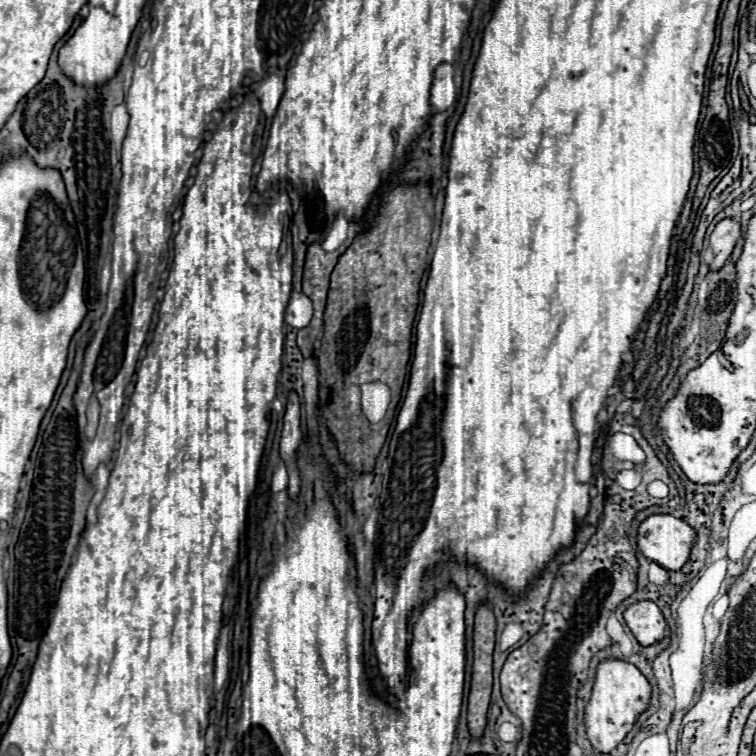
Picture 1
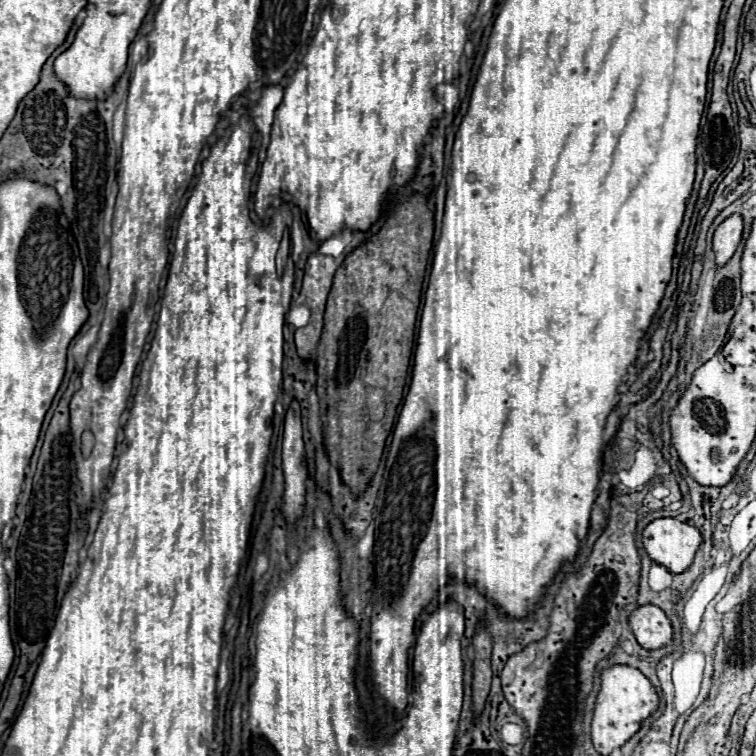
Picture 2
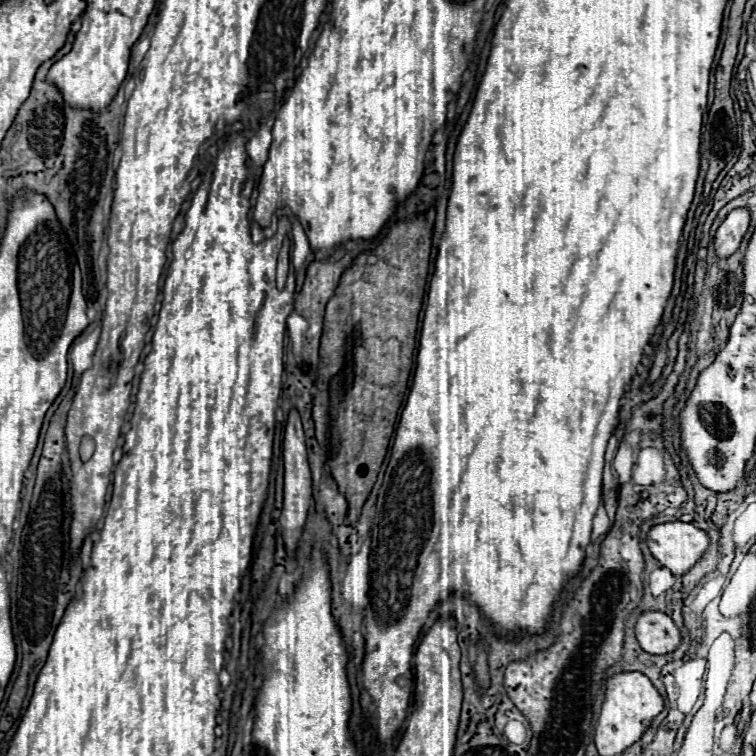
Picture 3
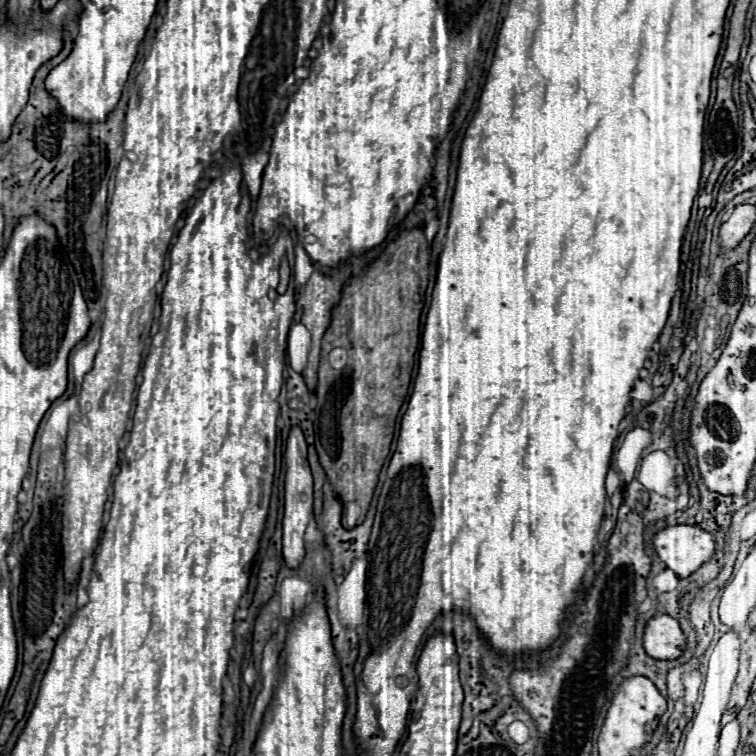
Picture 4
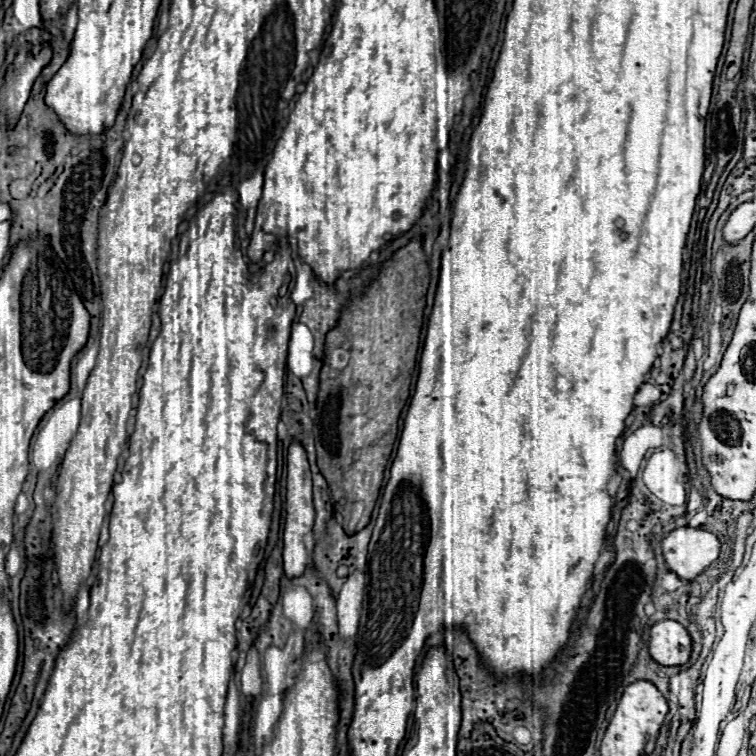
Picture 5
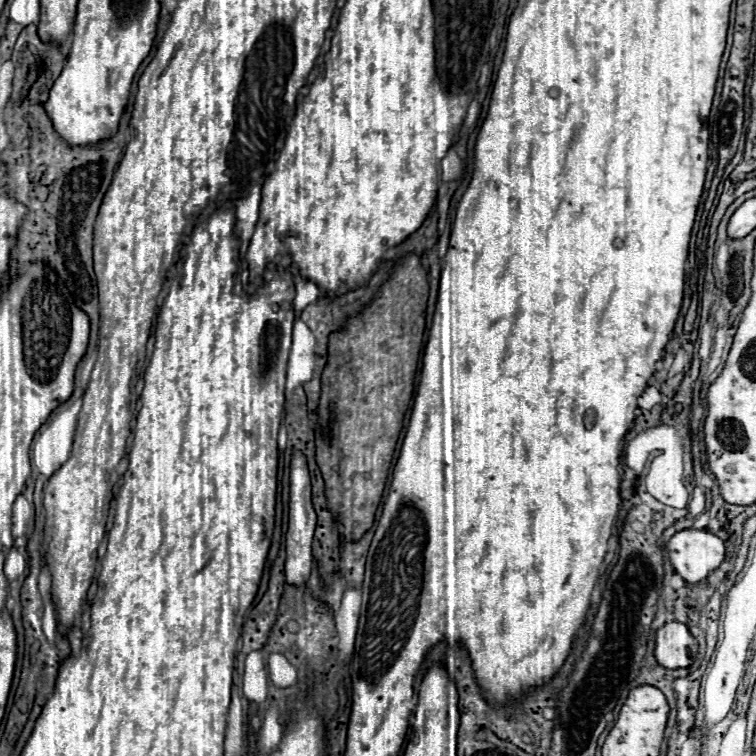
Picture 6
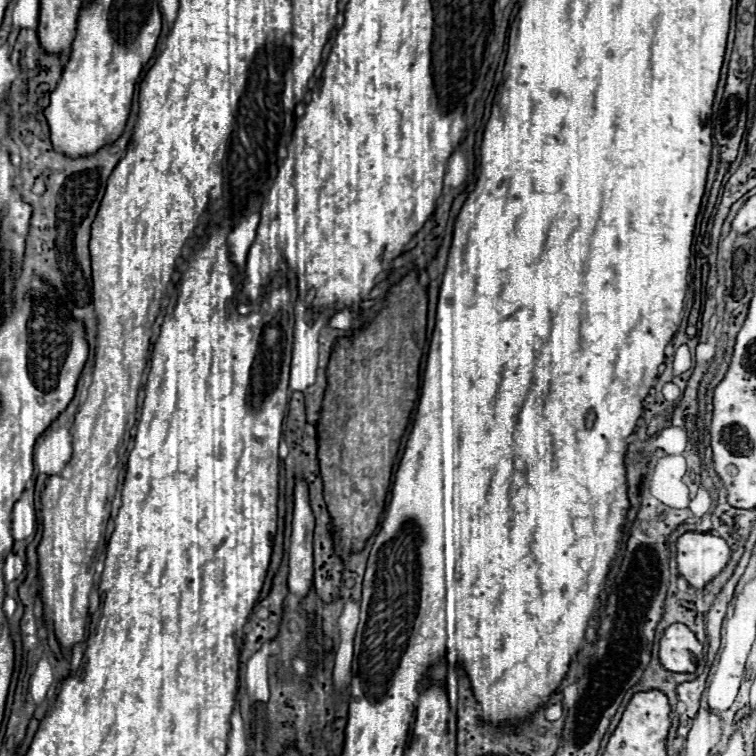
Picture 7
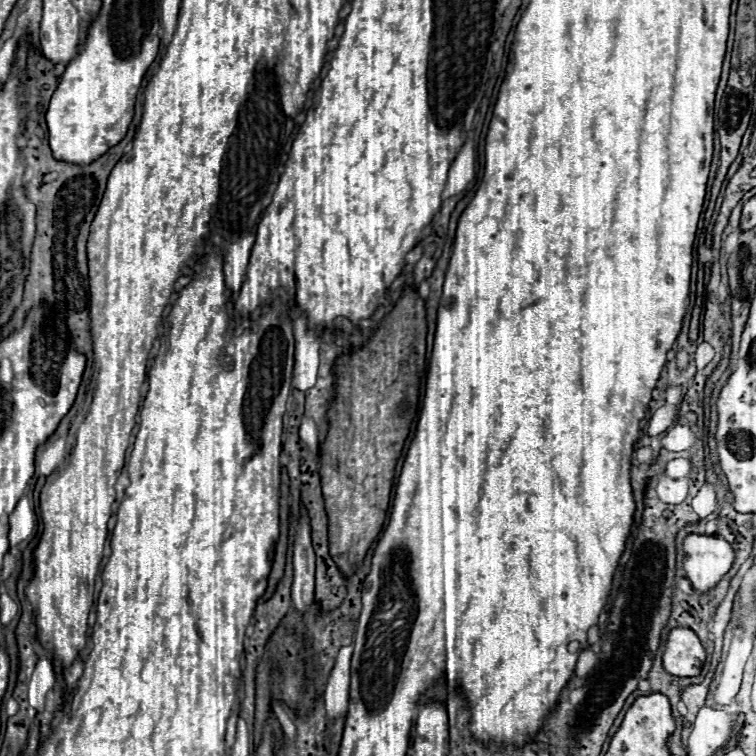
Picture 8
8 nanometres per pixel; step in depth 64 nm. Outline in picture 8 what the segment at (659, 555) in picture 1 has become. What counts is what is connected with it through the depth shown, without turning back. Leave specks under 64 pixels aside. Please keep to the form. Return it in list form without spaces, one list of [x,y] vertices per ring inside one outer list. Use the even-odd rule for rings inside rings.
[[[690,534],[684,540],[684,570],[694,590],[712,590],[732,568],[734,548],[716,536]]]

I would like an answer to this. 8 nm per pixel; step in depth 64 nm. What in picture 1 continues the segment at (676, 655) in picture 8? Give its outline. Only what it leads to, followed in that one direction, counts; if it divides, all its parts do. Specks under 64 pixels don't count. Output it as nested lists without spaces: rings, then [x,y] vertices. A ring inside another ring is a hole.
[[[636,602],[624,612],[624,620],[642,646],[658,644],[666,638],[666,620],[654,602]]]

